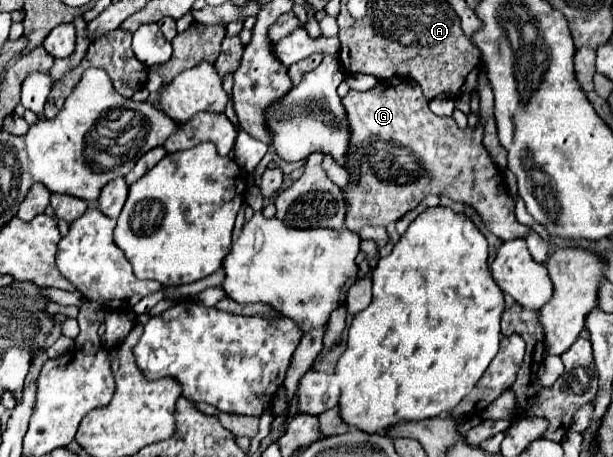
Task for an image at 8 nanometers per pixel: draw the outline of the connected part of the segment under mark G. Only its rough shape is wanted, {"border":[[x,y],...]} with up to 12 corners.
{"border":[[414,79],[342,99],[346,227],[386,227],[424,195],[526,235],[478,125],[436,117]]}

